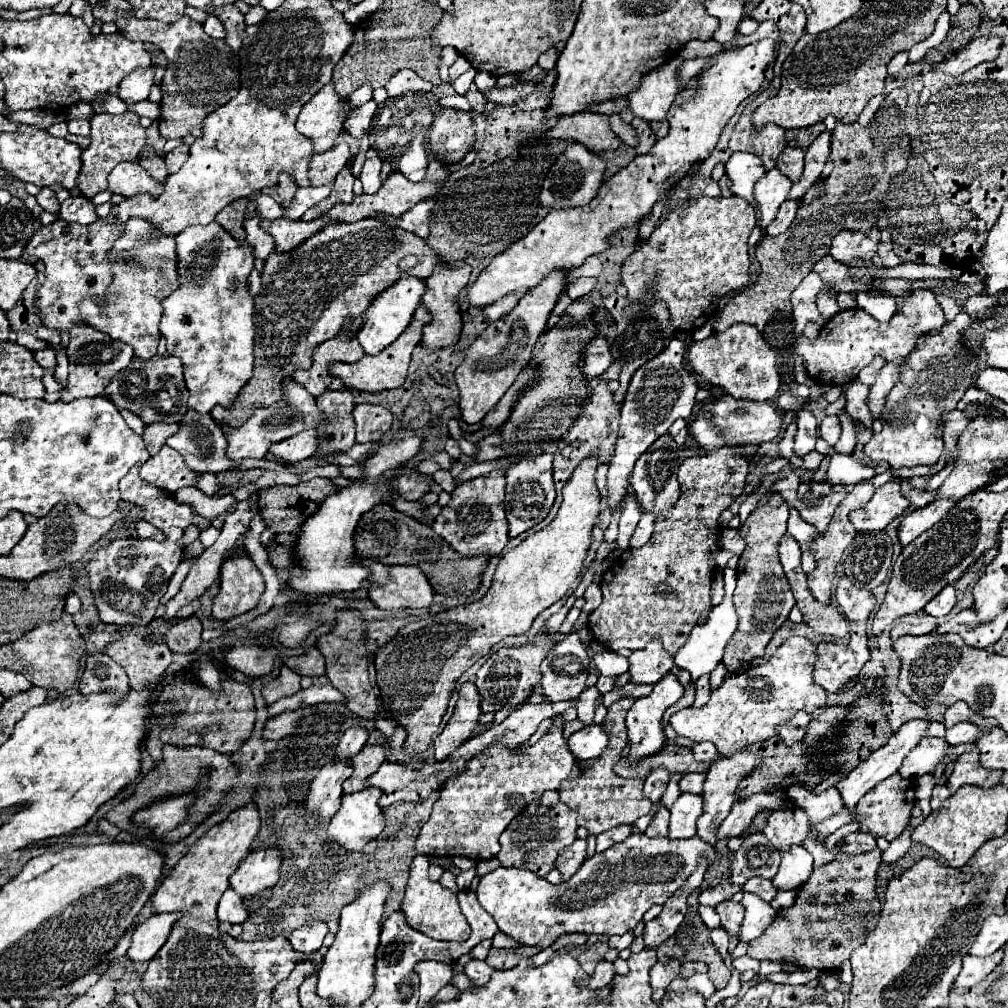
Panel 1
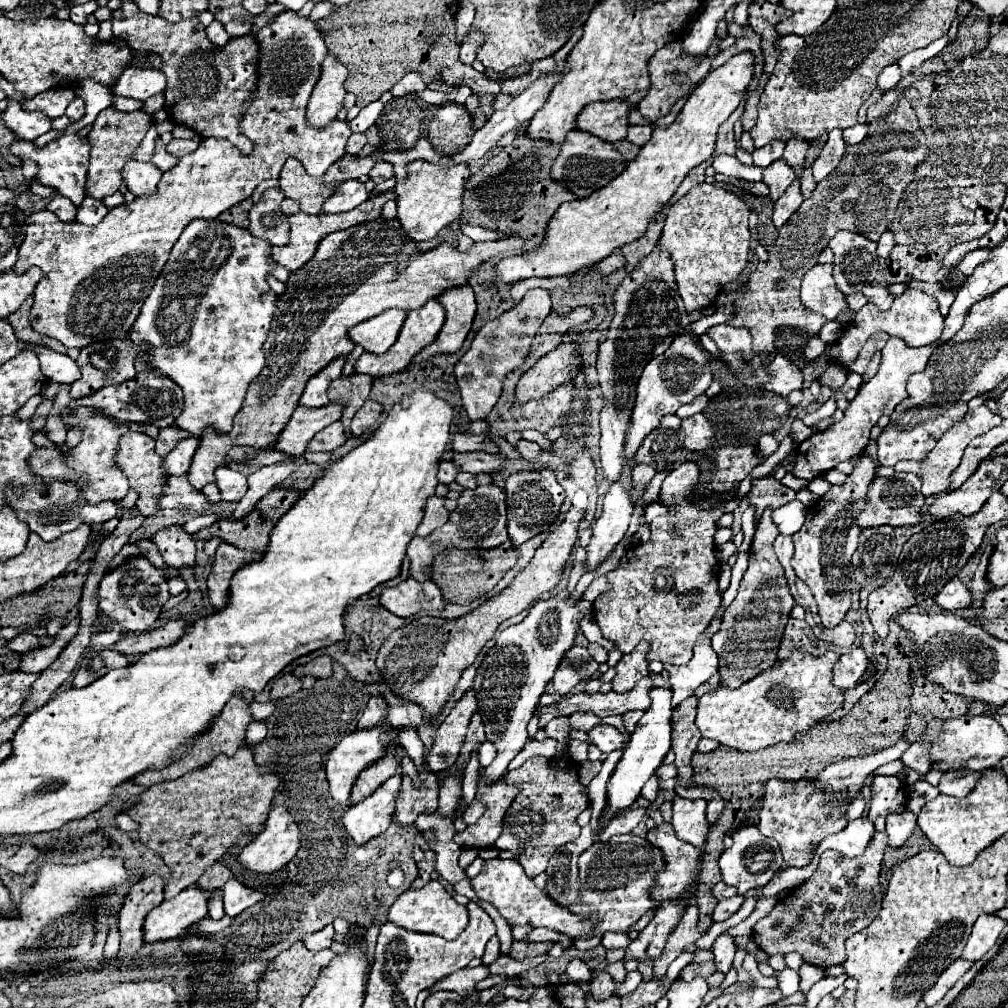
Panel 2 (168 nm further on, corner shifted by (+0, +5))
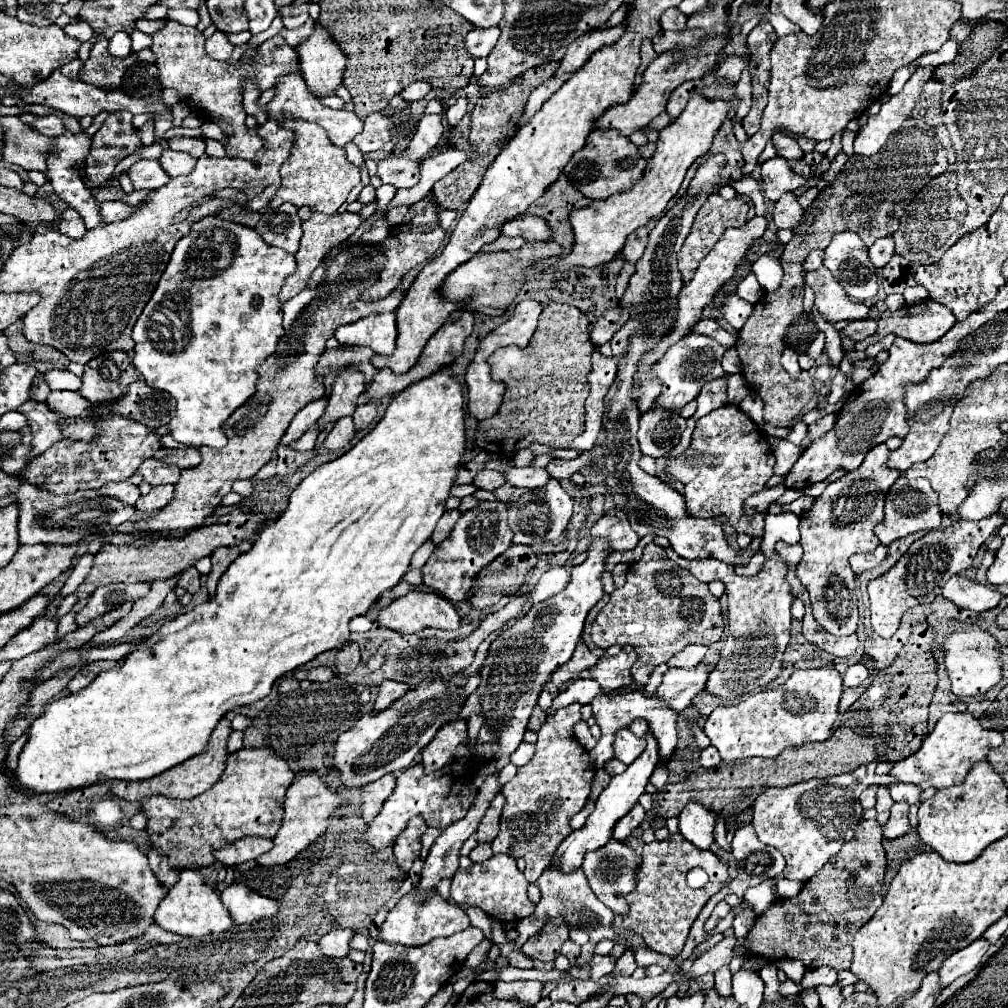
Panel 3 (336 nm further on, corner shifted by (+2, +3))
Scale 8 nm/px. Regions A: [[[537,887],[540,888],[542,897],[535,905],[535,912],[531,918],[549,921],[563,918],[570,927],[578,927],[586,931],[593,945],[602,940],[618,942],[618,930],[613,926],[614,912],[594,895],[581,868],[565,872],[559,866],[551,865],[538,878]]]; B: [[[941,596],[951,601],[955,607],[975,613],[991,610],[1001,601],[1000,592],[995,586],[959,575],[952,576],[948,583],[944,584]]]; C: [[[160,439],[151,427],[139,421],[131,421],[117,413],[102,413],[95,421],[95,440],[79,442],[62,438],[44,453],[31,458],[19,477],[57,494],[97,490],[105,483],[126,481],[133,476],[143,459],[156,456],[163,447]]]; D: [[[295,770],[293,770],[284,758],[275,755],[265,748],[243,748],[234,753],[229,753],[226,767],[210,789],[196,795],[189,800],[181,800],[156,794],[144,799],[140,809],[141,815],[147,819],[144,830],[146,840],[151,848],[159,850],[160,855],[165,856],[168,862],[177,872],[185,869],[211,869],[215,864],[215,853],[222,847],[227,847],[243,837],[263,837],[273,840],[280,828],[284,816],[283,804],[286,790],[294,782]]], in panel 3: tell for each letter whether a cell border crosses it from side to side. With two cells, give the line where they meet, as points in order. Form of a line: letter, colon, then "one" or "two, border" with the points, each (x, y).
A: one
B: one
C: one
D: one

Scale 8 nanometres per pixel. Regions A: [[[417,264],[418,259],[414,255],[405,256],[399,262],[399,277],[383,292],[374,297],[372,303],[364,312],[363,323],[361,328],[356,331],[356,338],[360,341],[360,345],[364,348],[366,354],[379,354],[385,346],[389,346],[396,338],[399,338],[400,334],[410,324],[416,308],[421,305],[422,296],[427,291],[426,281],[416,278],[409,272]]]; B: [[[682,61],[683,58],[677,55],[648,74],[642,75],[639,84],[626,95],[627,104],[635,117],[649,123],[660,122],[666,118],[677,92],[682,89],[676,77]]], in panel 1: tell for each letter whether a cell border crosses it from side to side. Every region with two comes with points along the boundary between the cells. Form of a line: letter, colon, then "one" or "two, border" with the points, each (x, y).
A: one
B: one

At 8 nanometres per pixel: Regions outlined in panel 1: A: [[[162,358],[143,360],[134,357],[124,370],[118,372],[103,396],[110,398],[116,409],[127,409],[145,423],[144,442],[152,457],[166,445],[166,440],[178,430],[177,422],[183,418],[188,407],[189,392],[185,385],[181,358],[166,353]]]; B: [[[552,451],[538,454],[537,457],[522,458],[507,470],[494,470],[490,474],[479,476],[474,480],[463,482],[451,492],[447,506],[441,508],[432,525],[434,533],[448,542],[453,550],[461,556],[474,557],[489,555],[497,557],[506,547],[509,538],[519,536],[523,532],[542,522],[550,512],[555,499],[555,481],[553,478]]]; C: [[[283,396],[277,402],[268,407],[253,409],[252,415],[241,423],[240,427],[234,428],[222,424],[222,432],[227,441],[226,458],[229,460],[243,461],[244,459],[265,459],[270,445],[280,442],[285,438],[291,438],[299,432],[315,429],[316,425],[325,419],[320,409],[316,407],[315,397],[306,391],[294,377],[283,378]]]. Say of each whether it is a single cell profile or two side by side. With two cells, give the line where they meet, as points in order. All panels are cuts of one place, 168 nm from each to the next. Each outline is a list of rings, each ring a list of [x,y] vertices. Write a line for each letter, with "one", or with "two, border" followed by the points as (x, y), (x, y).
A: two, border (176, 423), (154, 420), (145, 424)
B: two, border (505, 470), (503, 508), (507, 522), (507, 533), (510, 537)
C: one

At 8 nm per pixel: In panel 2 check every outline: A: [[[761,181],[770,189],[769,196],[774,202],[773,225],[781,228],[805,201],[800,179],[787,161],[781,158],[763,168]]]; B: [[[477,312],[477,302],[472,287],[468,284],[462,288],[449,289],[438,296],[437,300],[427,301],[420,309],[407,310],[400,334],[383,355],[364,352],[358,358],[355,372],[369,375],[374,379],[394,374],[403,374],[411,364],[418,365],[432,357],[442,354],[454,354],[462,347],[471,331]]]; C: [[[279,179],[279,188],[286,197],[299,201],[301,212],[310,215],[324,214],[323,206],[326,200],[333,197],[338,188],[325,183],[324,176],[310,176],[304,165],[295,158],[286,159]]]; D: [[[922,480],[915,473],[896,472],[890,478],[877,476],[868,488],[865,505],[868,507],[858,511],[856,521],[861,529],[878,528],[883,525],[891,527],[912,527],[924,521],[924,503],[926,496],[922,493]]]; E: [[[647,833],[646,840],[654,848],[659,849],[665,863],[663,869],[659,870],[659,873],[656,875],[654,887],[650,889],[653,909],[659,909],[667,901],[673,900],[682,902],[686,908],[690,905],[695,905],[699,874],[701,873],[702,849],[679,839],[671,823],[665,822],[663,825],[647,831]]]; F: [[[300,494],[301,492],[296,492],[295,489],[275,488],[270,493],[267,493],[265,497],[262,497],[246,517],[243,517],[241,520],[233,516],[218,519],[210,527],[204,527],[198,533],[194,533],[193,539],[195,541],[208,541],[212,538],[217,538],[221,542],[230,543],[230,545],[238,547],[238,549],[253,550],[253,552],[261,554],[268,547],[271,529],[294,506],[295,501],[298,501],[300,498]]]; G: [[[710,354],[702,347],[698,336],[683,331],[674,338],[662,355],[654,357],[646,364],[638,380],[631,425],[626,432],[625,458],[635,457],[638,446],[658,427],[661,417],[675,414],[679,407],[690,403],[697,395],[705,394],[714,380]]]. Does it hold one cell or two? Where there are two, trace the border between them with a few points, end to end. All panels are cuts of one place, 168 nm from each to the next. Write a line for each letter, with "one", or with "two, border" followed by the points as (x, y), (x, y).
A: two, border (796, 177), (784, 190), (775, 202)
B: two, border (436, 300), (443, 306), (445, 317), (435, 338), (413, 358), (412, 362)
C: one
D: one
E: one
F: one
G: one

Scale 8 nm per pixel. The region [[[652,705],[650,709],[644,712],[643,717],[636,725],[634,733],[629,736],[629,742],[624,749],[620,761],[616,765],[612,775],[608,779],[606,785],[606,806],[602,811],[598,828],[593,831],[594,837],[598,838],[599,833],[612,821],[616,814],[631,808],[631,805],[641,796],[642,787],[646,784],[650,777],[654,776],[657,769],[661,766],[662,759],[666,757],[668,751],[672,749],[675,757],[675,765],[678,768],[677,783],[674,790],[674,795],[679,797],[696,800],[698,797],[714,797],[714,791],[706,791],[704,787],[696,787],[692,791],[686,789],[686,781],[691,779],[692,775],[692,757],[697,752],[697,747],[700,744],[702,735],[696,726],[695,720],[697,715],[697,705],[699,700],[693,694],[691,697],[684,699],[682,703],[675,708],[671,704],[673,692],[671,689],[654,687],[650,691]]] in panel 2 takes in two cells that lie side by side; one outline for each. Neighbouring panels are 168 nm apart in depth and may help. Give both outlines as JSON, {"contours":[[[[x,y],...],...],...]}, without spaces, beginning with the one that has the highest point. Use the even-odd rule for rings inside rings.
{"contours":[[[[654,687],[650,691],[650,697],[652,699],[650,709],[644,712],[640,722],[636,725],[634,733],[629,735],[629,742],[623,751],[624,755],[622,755],[616,765],[616,769],[614,769],[608,779],[608,784],[606,785],[606,806],[602,811],[598,828],[593,831],[596,838],[598,838],[599,833],[607,827],[616,814],[631,808],[638,796],[641,796],[642,787],[644,787],[650,777],[654,776],[657,769],[661,766],[662,759],[666,757],[671,749],[671,720],[673,714],[671,700],[673,692],[669,688]]],[[[693,694],[691,697],[684,699],[682,703],[673,708],[672,714],[672,733],[671,733],[671,749],[674,752],[675,765],[678,768],[677,783],[674,795],[679,797],[696,800],[698,797],[714,797],[714,791],[706,791],[704,787],[696,787],[692,791],[686,789],[686,781],[691,779],[692,775],[692,757],[697,752],[702,735],[696,726],[695,720],[697,715],[697,705],[699,700]]]]}

